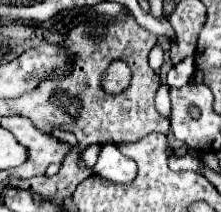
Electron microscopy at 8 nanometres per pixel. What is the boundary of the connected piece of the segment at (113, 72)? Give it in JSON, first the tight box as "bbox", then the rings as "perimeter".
{"bbox":[102,60,131,95],"perimeter":[[[122,60],[113,61],[102,76],[104,90],[116,95],[125,90],[130,84],[131,71]]]}

